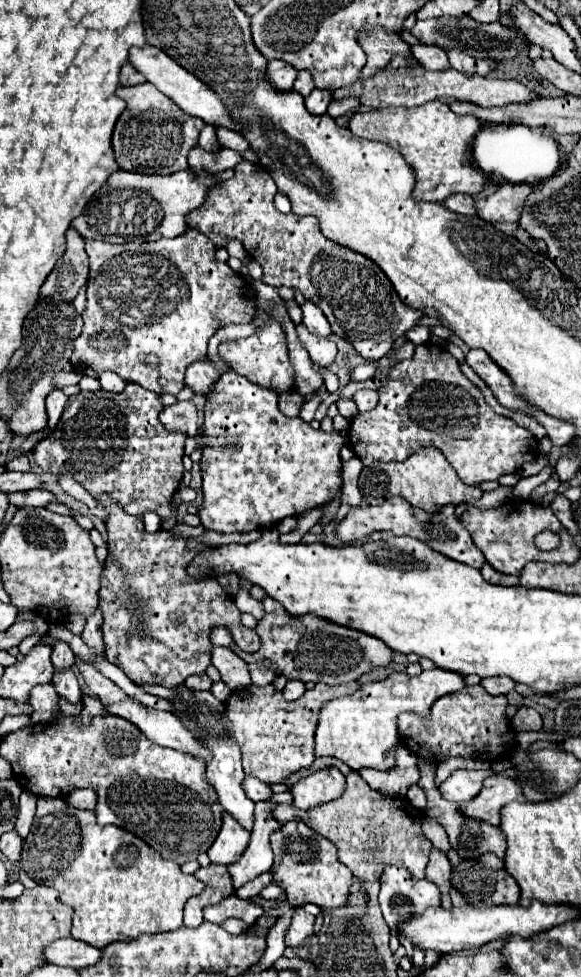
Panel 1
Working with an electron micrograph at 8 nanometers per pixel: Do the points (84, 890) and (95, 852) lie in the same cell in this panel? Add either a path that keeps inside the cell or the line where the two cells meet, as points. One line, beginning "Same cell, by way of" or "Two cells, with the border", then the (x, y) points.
Same cell, by way of (83, 886), (87, 849)

